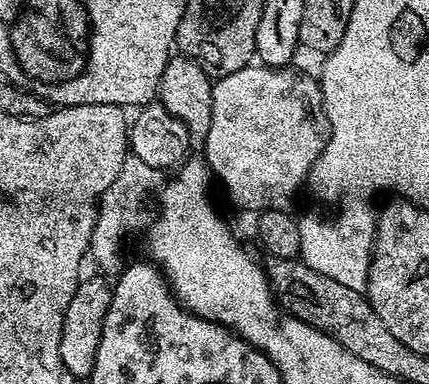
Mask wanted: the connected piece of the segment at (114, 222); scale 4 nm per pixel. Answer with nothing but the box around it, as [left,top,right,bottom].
[88,162,167,274]

